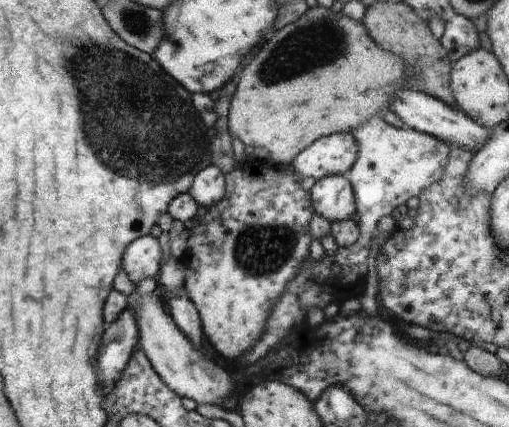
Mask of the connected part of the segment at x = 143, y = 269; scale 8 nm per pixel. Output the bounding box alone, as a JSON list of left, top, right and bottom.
[122,234,162,286]

